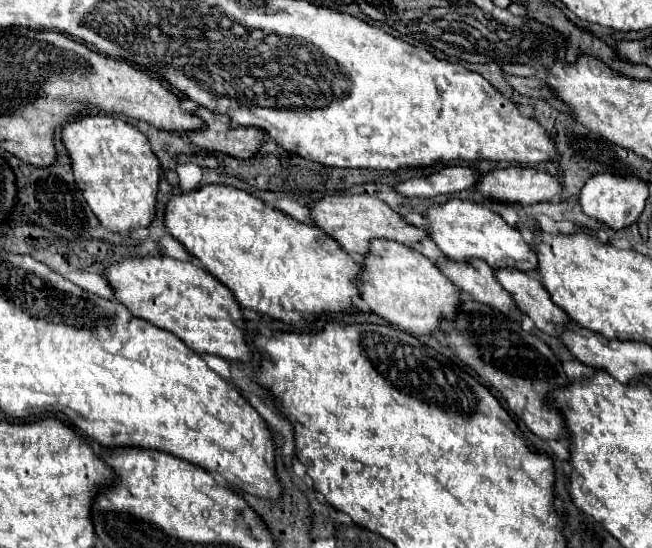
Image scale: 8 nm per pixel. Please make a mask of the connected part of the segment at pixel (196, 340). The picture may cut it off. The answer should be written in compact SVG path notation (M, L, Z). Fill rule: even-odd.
M164 255L126 257L118 263L108 265L102 273L104 273L110 289L114 291L114 297L122 305L126 305L134 317L144 319L160 329L174 333L192 351L214 353L218 357L230 359L230 361L248 361L250 359L250 349L246 347L246 341L244 341L244 317L240 313L240 305L236 303L234 295L228 289L224 289L224 285L218 279L208 275L208 271L204 273L204 269L200 265L196 265L194 261L176 261L176 259L170 259Z

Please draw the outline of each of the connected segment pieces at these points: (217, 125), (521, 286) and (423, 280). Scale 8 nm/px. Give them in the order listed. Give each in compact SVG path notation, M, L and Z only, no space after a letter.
M196 107L196 115L202 119L202 127L186 131L186 137L200 149L214 149L238 159L250 159L264 141L264 131L254 127L230 129L228 117L212 113L206 107Z
M502 267L494 269L494 277L502 285L502 289L512 295L516 309L528 315L540 331L554 337L562 333L568 315L552 303L548 291L540 285L532 271Z
M376 239L372 243L360 263L356 285L362 301L372 309L372 313L380 315L392 327L414 335L434 335L434 331L438 331L440 317L456 317L456 307L460 305L460 293L430 259L388 239Z

